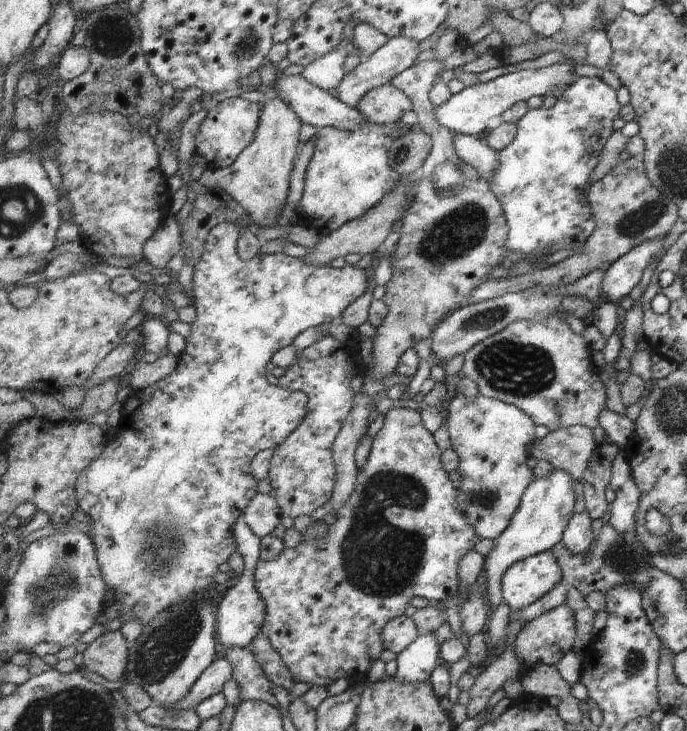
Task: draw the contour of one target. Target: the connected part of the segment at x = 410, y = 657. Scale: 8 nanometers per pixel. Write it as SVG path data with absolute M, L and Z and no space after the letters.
M434 633L419 635L417 640L397 655L398 664L395 678L402 683L422 683L430 680L438 667L440 644Z

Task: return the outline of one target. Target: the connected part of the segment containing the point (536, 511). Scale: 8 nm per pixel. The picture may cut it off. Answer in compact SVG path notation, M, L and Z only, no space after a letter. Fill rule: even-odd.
M555 470L547 478L536 479L526 490L509 528L493 541L494 545L486 556L484 570L492 610L504 601L502 580L511 566L537 553L551 551L561 544L570 520L575 515L576 484L577 481L568 472Z

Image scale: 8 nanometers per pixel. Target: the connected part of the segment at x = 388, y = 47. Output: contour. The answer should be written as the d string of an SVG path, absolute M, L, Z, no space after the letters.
M398 36L389 38L385 44L381 45L368 58L362 59L361 63L355 69L345 75L342 83L338 86L338 98L345 104L357 109L359 101L368 92L391 83L396 76L413 67L417 56L419 56L419 52L419 41Z

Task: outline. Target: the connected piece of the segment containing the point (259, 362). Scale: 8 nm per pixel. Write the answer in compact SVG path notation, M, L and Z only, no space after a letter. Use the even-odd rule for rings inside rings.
M250 220L237 223L219 223L206 238L206 251L199 264L196 264L193 275L193 293L195 307L198 312L196 322L191 325L191 334L185 338L185 346L178 356L177 368L173 374L163 380L148 386L143 390L132 392L121 402L120 421L117 432L111 434L110 441L99 458L96 458L78 478L76 491L78 506L90 519L88 522L95 548L98 550L98 561L102 566L102 575L108 589L114 592L117 617L124 622L138 620L146 627L158 618L159 614L169 610L173 605L187 601L197 593L214 594L215 574L219 566L225 564L235 550L238 550L238 541L235 536L234 524L239 520L250 506L257 494L257 479L252 473L252 460L261 451L275 450L290 437L291 433L299 428L308 413L308 396L299 391L288 391L280 386L274 387L267 382L267 364L283 347L289 346L301 332L307 328L319 326L339 318L346 312L348 306L357 301L359 297L367 294L370 289L370 276L365 265L345 266L332 268L329 265L315 266L303 259L289 256L287 253L266 255L259 253L251 260L243 260L237 255L237 240L240 237L240 228L243 224L250 224Z

